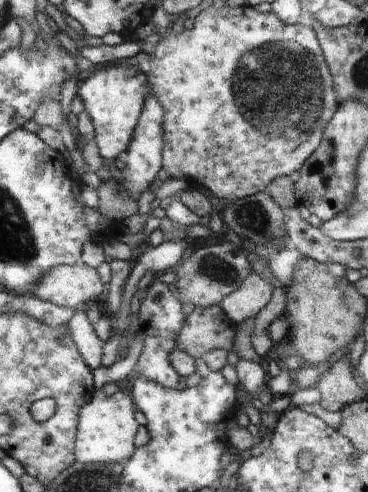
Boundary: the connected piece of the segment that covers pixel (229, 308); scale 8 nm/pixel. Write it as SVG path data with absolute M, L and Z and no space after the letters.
M252 272L219 306L236 326L248 318L256 318L258 311L270 303L273 291L272 283L266 277Z

